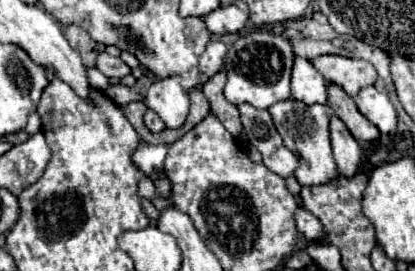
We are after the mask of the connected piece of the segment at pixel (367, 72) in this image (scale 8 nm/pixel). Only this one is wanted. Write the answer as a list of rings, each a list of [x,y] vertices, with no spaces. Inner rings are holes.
[[[321,55],[311,61],[313,67],[325,77],[327,83],[339,85],[349,97],[367,85],[375,85],[377,73],[371,63],[363,59],[339,57],[339,55]]]

